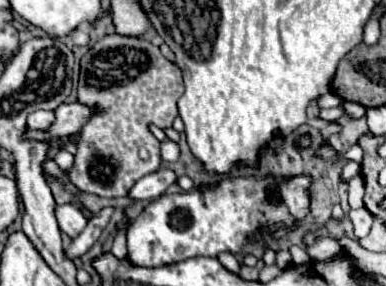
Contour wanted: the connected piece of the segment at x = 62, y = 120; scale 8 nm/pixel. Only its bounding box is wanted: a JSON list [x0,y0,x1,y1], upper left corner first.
[25,103,99,141]

